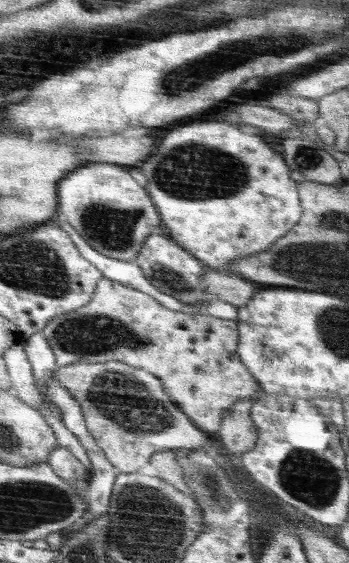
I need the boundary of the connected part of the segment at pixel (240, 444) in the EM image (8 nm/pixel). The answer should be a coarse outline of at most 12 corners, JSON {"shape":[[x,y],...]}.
{"shape":[[255,398],[236,401],[216,432],[234,455],[259,439]]}

